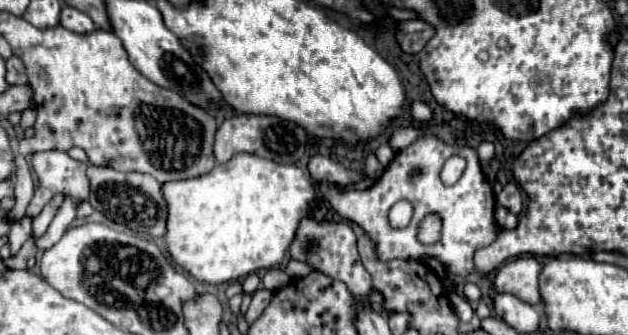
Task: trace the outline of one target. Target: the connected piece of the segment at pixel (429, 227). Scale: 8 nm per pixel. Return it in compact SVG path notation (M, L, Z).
M430 214L430 216L426 216L426 218L422 220L420 228L426 230L428 234L432 234L432 238L434 238L434 242L436 242L438 236L440 236L440 218L434 216L434 214Z

